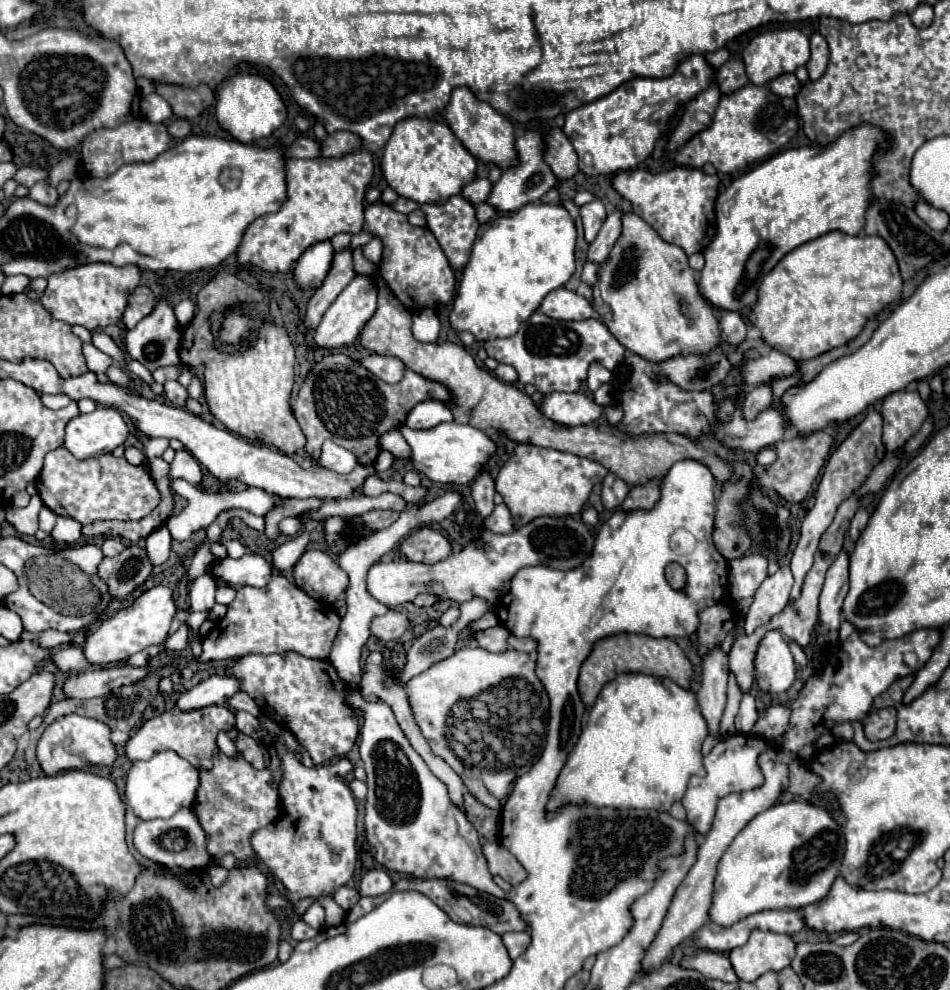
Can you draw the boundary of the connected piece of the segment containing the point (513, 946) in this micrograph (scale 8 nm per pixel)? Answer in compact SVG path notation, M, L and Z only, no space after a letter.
M510 932L510 934L504 934L502 940L504 940L512 960L522 956L526 952L526 948L530 946L530 934L528 932Z

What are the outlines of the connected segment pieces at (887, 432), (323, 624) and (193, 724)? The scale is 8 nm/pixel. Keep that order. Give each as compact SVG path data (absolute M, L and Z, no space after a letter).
M892 392L882 402L882 416L884 416L884 446L888 452L906 444L910 436L914 436L922 422L928 416L926 402L920 398L918 392Z
M274 574L274 578L268 582L264 588L254 588L254 586L244 586L236 592L236 598L232 604L228 604L228 612L224 616L224 628L214 626L208 636L204 636L204 650L196 658L198 662L212 662L212 660L232 660L232 658L242 658L246 654L274 654L274 652L298 652L306 658L320 658L326 660L332 648L332 642L336 638L340 624L340 616L334 606L322 604L302 590L296 588L296 584L288 582L286 576Z
M206 706L198 710L166 710L164 714L148 720L142 724L142 728L128 740L126 744L126 756L136 762L136 760L148 760L156 752L162 750L174 750L182 758L186 758L190 764L194 764L200 770L210 770L214 756L220 752L216 738L220 732L228 732L234 728L234 712L228 706Z

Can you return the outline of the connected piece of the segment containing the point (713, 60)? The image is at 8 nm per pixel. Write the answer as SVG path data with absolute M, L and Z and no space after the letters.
M726 48L716 50L714 54L706 54L706 60L708 60L708 62L710 62L710 64L716 68L716 70L718 70L718 68L720 68L720 66L722 66L722 64L728 60L728 58L730 58L730 52L728 52Z

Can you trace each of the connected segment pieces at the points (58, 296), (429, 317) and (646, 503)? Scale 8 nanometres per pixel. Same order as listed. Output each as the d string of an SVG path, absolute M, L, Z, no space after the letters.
M90 262L52 274L40 302L52 314L52 318L66 324L80 324L94 332L96 328L106 328L122 318L128 302L128 294L124 290L134 290L138 284L140 270L134 264L118 268L106 262Z
M422 308L412 314L412 334L420 342L436 342L440 334L440 320L432 308Z
M650 482L646 486L634 486L626 496L626 502L622 502L622 510L626 512L652 510L658 500L660 500L660 486L656 482Z

